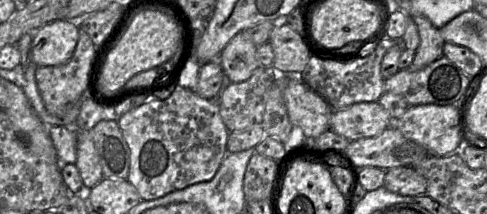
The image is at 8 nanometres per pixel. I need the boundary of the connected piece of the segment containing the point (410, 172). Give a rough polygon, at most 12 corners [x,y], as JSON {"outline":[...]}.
{"outline":[[411,166],[385,170],[391,192],[426,194],[427,181]]}

